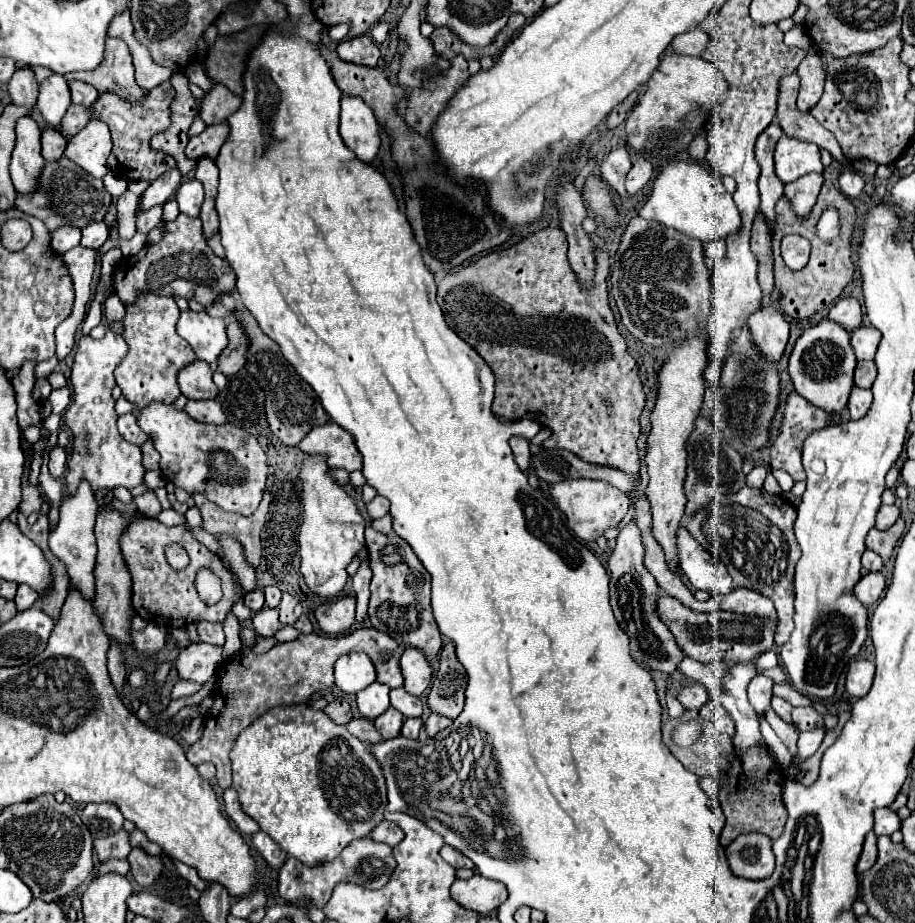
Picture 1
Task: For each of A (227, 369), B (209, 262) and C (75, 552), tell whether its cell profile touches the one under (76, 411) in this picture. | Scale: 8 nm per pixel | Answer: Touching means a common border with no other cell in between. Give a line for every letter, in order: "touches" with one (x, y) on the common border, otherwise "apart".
A: apart
B: touches (118, 298)
C: touches (79, 484)

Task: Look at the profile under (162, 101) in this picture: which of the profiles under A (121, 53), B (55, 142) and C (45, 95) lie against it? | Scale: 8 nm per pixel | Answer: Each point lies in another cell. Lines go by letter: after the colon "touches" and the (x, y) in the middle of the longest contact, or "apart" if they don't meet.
A: touches (123, 96)
B: touches (63, 133)
C: touches (64, 115)

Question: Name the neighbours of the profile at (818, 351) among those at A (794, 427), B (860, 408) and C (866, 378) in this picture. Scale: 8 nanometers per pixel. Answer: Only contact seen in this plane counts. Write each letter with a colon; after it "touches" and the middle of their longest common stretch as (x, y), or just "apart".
A: touches (814, 404)
B: touches (849, 395)
C: touches (853, 373)

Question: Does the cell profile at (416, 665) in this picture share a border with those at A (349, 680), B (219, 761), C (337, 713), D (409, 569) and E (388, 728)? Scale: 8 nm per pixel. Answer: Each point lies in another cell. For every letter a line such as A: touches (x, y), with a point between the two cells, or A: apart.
A: apart
B: touches (400, 667)
C: apart
D: touches (421, 651)
E: apart

